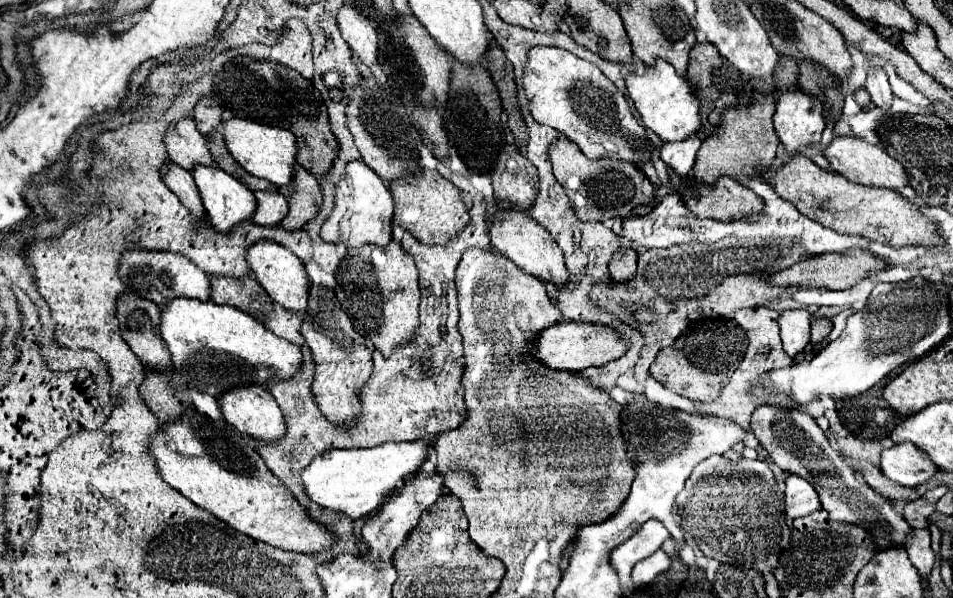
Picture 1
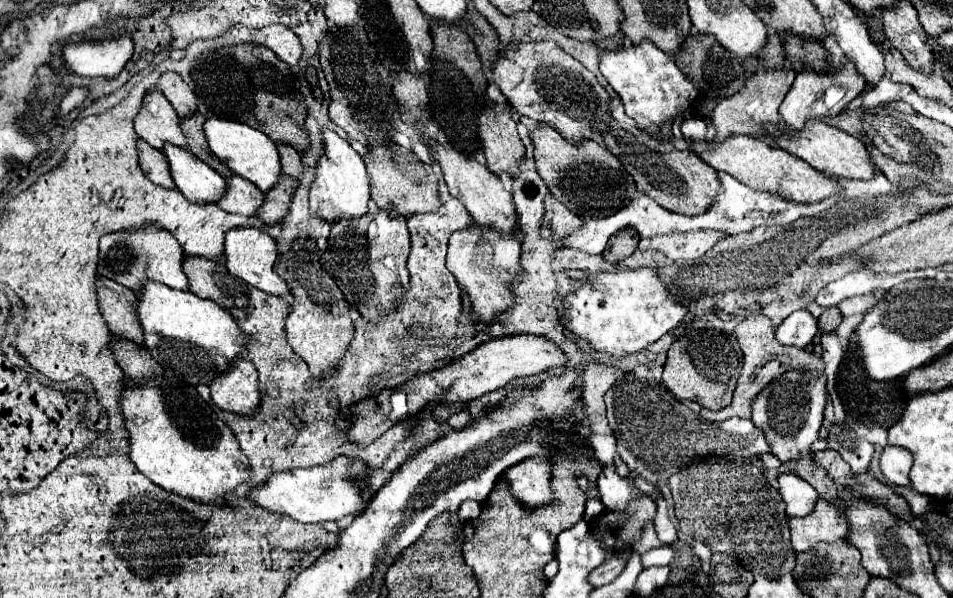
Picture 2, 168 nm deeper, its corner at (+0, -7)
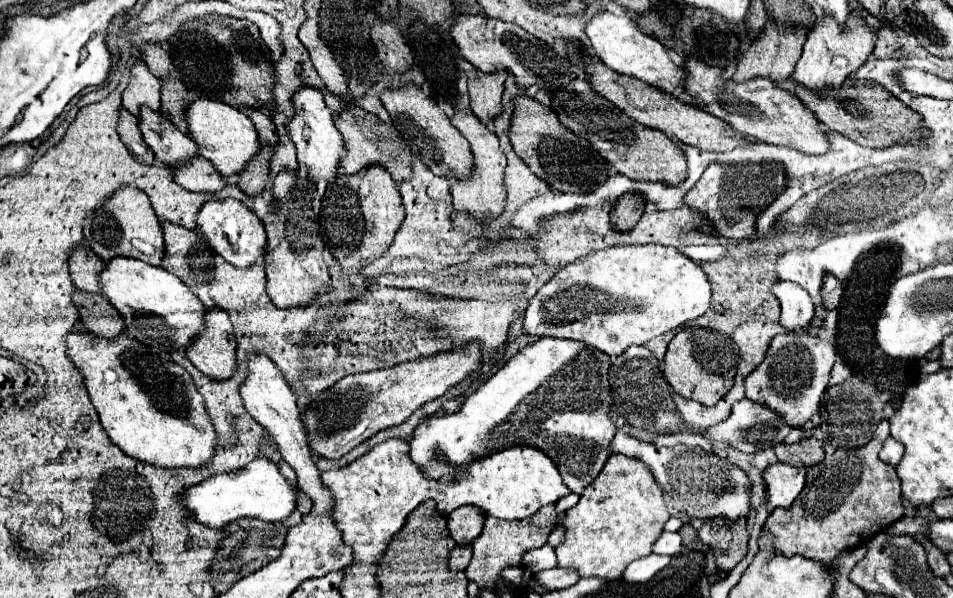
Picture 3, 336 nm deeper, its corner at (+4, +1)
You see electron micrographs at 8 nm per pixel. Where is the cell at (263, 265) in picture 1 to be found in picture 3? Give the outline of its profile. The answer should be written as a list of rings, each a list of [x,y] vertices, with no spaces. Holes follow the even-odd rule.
[[[236,199],[206,201],[202,209],[198,209],[196,227],[208,239],[208,243],[216,253],[222,255],[228,263],[236,265],[238,269],[246,269],[264,257],[264,249],[266,249],[264,225],[248,207],[244,207],[242,201]]]

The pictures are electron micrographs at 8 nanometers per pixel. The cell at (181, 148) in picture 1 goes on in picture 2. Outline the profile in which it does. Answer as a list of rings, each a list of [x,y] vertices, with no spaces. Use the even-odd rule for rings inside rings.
[[[152,91],[144,97],[142,109],[134,119],[134,129],[158,151],[164,151],[166,143],[188,149],[186,137],[180,129],[180,117],[160,91]]]

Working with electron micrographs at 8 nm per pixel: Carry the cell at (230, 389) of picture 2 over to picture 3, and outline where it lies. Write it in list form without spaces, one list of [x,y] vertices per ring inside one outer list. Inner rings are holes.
[[[208,307],[204,329],[192,337],[186,357],[210,379],[228,379],[236,371],[236,339],[228,313]]]

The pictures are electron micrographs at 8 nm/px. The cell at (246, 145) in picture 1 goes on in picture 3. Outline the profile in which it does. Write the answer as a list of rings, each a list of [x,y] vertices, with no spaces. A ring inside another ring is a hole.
[[[200,97],[186,109],[186,123],[188,123],[190,137],[198,145],[198,155],[208,159],[216,169],[220,169],[222,175],[240,173],[244,169],[244,165],[260,149],[258,133],[256,133],[252,121],[246,117],[246,113],[230,107],[228,103]]]

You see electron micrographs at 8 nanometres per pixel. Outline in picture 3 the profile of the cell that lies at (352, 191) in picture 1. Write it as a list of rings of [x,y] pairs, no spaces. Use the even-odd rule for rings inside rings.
[[[302,87],[300,91],[296,91],[296,95],[292,95],[292,105],[294,105],[294,115],[286,121],[286,129],[290,133],[292,143],[298,149],[298,161],[306,167],[314,183],[318,183],[318,179],[324,179],[326,183],[334,181],[338,175],[338,165],[340,165],[338,161],[346,151],[342,135],[334,127],[332,113],[324,103],[322,91],[316,87]]]

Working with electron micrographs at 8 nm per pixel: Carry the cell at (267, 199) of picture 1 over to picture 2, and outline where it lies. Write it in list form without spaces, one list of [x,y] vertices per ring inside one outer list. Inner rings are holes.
[[[238,175],[226,179],[226,183],[228,183],[228,191],[218,201],[218,207],[224,209],[226,213],[236,213],[236,215],[244,215],[244,217],[256,215],[260,205],[264,203],[264,193],[260,189],[256,189],[256,185],[252,185],[250,181],[242,179]]]

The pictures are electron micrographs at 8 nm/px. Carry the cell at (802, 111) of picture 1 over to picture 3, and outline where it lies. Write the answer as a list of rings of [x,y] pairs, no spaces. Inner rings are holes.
[[[850,11],[844,27],[840,27],[832,15],[824,15],[810,29],[802,49],[802,57],[792,73],[792,79],[812,91],[826,91],[828,87],[836,89],[844,83],[848,75],[852,75],[860,65],[866,63],[868,55],[876,45],[876,39],[878,39],[878,29],[870,27],[860,11]]]

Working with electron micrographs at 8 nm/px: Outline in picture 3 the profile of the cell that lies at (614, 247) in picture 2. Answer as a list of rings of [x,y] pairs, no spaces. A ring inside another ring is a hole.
[[[626,193],[612,205],[610,223],[618,231],[628,231],[638,223],[642,213],[644,213],[644,199],[638,197],[638,193]]]

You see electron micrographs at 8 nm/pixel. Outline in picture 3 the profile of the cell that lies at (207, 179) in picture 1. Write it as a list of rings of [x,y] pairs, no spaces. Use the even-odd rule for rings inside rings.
[[[148,107],[140,109],[138,127],[142,139],[154,151],[156,159],[162,159],[166,165],[176,165],[198,155],[198,145],[180,129],[176,129],[176,125],[172,125],[162,113],[156,113]]]

